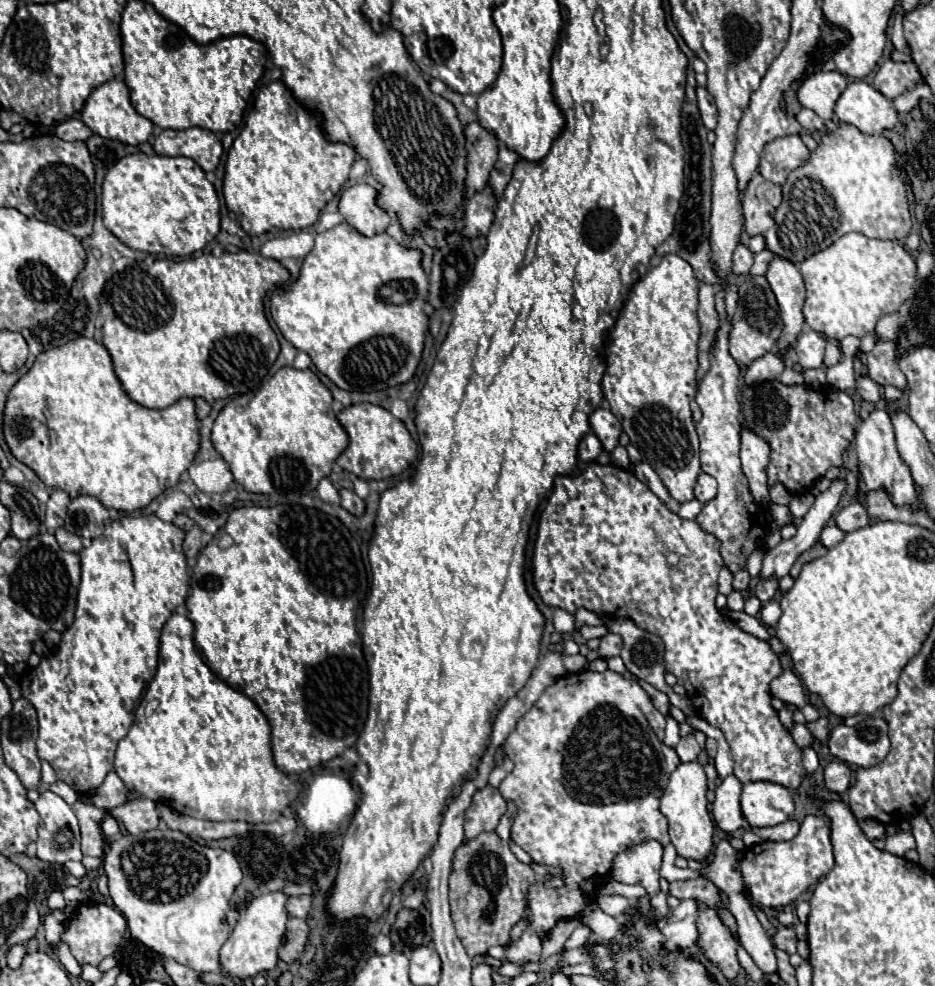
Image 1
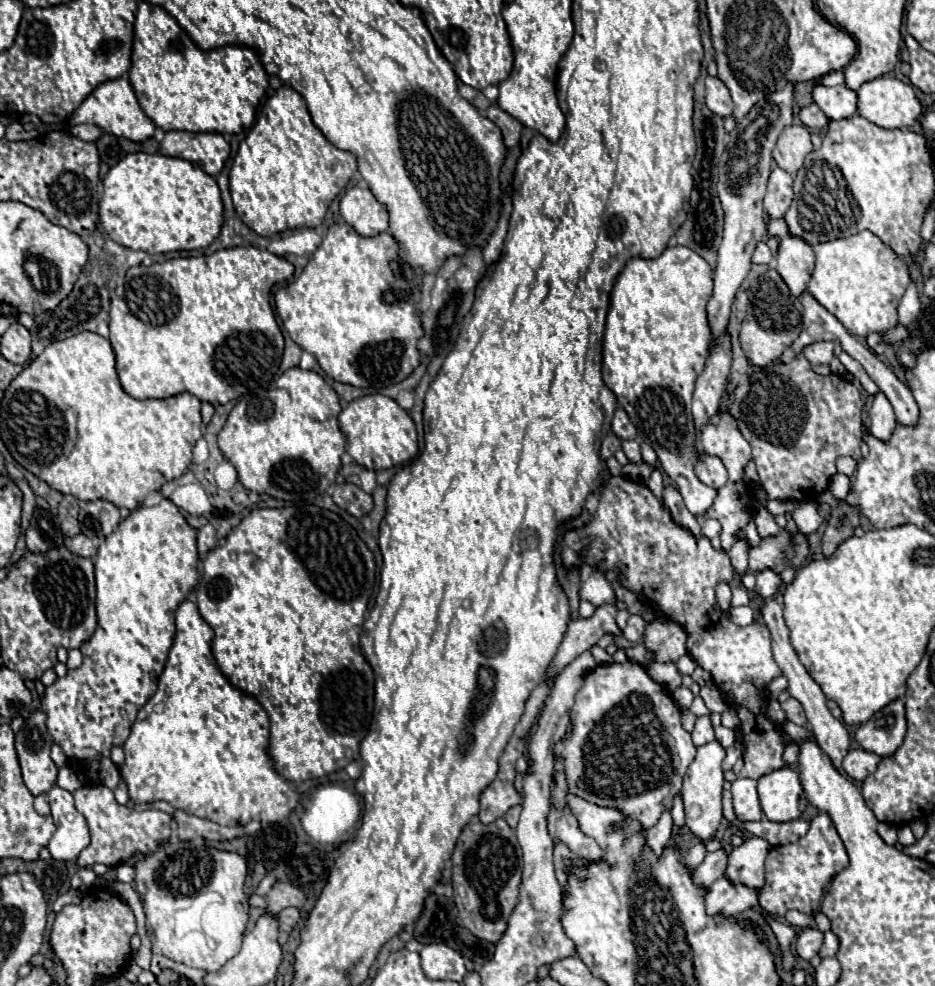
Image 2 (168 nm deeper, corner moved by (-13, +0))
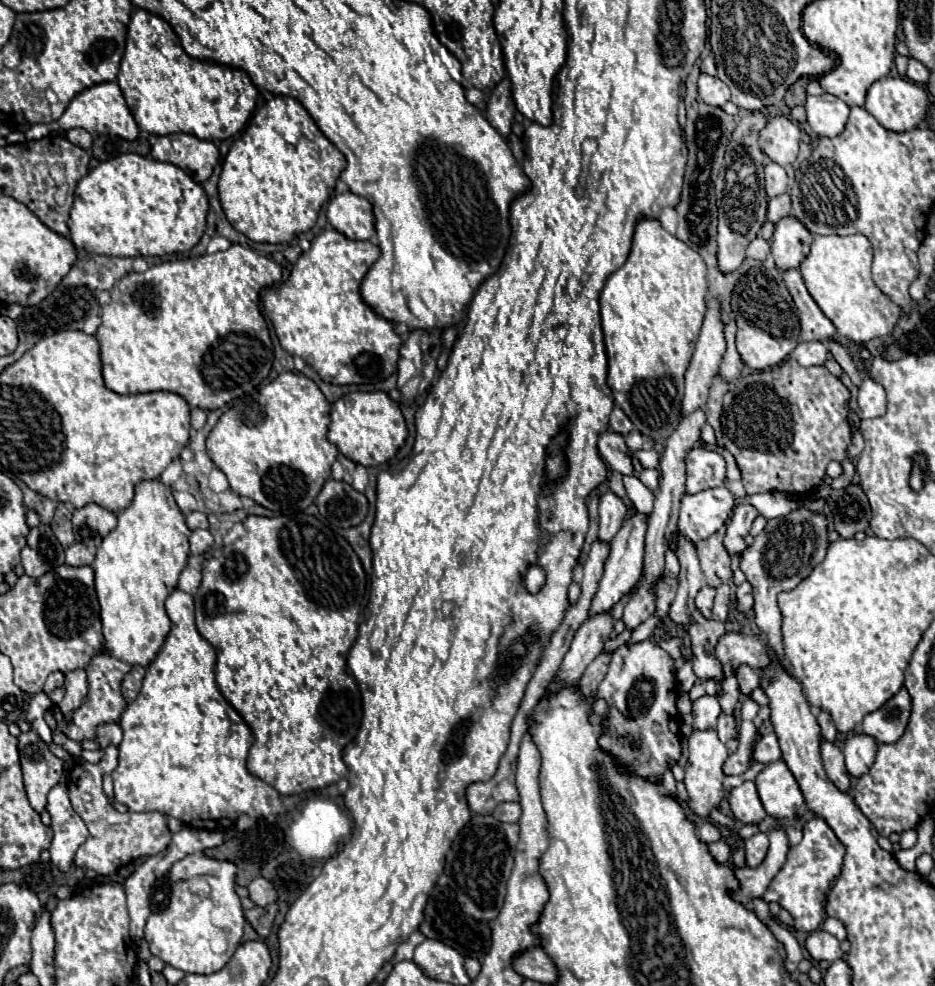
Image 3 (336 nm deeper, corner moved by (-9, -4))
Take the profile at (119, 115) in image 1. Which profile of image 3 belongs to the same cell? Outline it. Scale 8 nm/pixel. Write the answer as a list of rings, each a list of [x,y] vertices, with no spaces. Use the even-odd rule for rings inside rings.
[[[116,81],[112,83],[98,83],[98,85],[92,85],[88,89],[84,89],[80,95],[76,95],[72,99],[72,103],[68,103],[64,115],[58,119],[58,121],[52,121],[48,125],[34,125],[30,127],[28,131],[28,137],[30,139],[40,139],[40,137],[46,137],[50,131],[68,131],[72,127],[82,127],[86,129],[88,133],[106,133],[106,135],[116,135],[116,137],[122,137],[122,139],[128,139],[128,141],[134,141],[138,137],[138,125],[124,101],[124,95],[118,87]]]

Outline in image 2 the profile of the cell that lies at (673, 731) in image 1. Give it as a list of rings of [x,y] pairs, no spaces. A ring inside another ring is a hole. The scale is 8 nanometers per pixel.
[[[676,687],[674,693],[672,693],[672,699],[676,701],[676,705],[682,709],[682,711],[688,711],[692,701],[694,701],[694,695],[690,693],[690,689],[686,687]]]

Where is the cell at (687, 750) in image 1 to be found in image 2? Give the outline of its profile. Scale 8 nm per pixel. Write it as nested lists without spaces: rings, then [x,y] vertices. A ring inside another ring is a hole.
[[[698,717],[694,731],[692,731],[694,745],[700,747],[704,743],[712,743],[712,739],[714,739],[714,729],[712,729],[712,723],[710,723],[710,717]]]

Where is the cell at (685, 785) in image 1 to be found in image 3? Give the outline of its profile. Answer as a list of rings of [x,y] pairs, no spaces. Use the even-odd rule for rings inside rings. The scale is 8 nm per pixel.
[[[694,729],[690,733],[690,737],[688,737],[688,763],[684,767],[684,771],[686,771],[684,785],[686,785],[688,795],[690,795],[688,805],[694,813],[698,813],[702,817],[708,817],[710,809],[718,807],[720,799],[724,797],[724,791],[722,791],[722,779],[724,779],[722,765],[724,765],[726,759],[728,759],[726,745],[718,739],[714,729],[706,729],[706,731]]]

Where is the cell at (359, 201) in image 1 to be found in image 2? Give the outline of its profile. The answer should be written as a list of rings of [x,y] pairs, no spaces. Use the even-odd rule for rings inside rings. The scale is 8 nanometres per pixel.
[[[350,187],[340,199],[340,213],[364,237],[388,231],[388,211],[368,187]]]

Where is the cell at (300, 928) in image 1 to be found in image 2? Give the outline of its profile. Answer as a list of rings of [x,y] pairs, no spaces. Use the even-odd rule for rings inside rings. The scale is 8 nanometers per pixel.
[[[288,907],[288,909],[284,909],[284,911],[278,913],[278,921],[280,921],[280,943],[286,945],[290,933],[294,931],[296,923],[300,921],[300,913],[298,913],[298,909]]]

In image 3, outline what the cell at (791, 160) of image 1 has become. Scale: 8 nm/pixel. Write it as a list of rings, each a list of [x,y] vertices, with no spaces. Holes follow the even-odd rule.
[[[782,115],[770,117],[764,131],[760,131],[762,151],[782,167],[788,167],[796,161],[800,139],[800,127]]]

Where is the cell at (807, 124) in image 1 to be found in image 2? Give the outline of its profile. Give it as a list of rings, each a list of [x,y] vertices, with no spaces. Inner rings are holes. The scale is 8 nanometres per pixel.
[[[812,103],[812,105],[804,107],[804,109],[800,109],[798,119],[800,119],[800,121],[806,125],[806,127],[810,127],[812,131],[824,129],[824,127],[828,125],[828,117],[826,117],[826,115],[820,111],[820,107],[818,107],[816,103]]]

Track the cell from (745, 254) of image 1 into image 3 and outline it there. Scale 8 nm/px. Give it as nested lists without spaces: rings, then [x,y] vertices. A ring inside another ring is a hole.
[[[756,237],[756,239],[746,247],[746,255],[752,257],[752,259],[758,259],[758,261],[764,261],[768,253],[770,253],[770,243],[764,241],[762,237]]]

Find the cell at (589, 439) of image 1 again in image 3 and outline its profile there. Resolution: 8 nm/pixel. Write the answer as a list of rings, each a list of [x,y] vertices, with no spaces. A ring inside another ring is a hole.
[[[608,429],[606,433],[600,435],[598,441],[598,451],[602,455],[602,459],[618,473],[622,475],[632,475],[634,473],[634,465],[632,465],[632,455],[630,449],[624,443],[624,437],[612,429]]]

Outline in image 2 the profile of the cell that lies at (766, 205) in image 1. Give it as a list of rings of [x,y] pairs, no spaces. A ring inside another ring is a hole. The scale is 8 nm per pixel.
[[[774,167],[768,179],[768,191],[764,197],[764,209],[770,219],[784,219],[788,207],[792,205],[792,177],[782,171],[780,167]]]

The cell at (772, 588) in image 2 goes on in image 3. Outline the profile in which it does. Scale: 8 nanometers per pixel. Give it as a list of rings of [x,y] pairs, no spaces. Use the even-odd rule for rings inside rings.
[[[746,581],[746,583],[738,585],[738,589],[736,589],[736,611],[746,613],[746,611],[750,611],[752,605],[754,605],[752,589],[750,589],[750,583]]]

